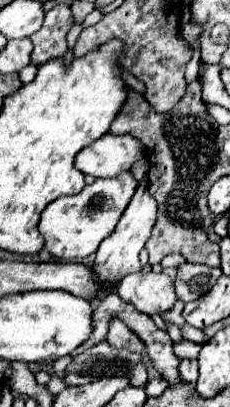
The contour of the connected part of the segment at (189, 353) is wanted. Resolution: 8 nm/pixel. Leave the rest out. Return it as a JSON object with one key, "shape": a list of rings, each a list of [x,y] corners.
{"shape":[[[188,340],[174,342],[174,354],[180,359],[197,359],[200,352],[200,346]]]}

